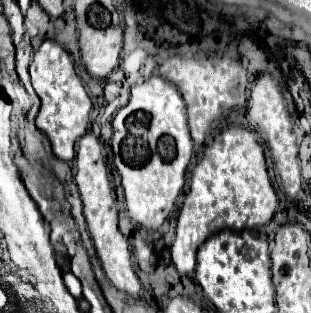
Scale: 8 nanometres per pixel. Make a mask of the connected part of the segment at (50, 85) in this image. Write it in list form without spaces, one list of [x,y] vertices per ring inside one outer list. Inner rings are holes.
[[[45,40],[41,48],[35,52],[31,62],[31,82],[41,100],[41,110],[37,114],[37,128],[49,138],[53,154],[59,160],[71,162],[75,156],[75,142],[87,132],[89,126],[89,112],[91,112],[91,98],[87,96],[81,78],[75,74],[73,60],[65,48],[61,48],[53,40]]]

